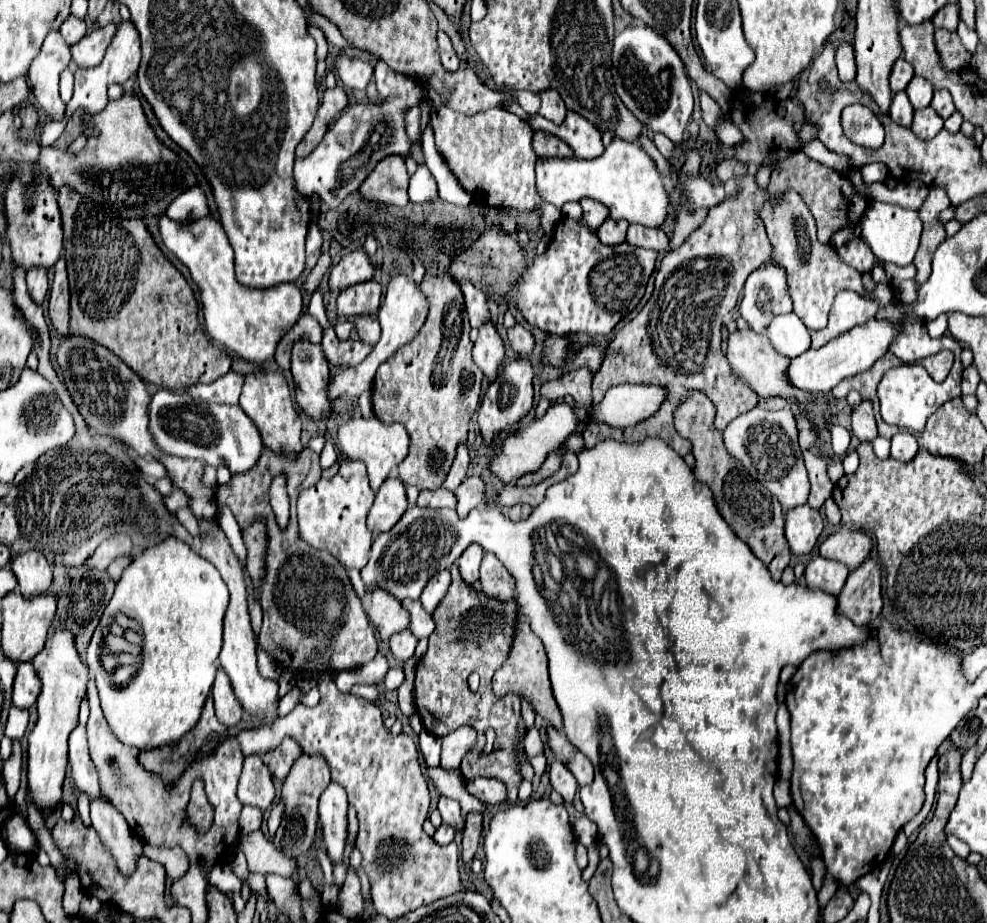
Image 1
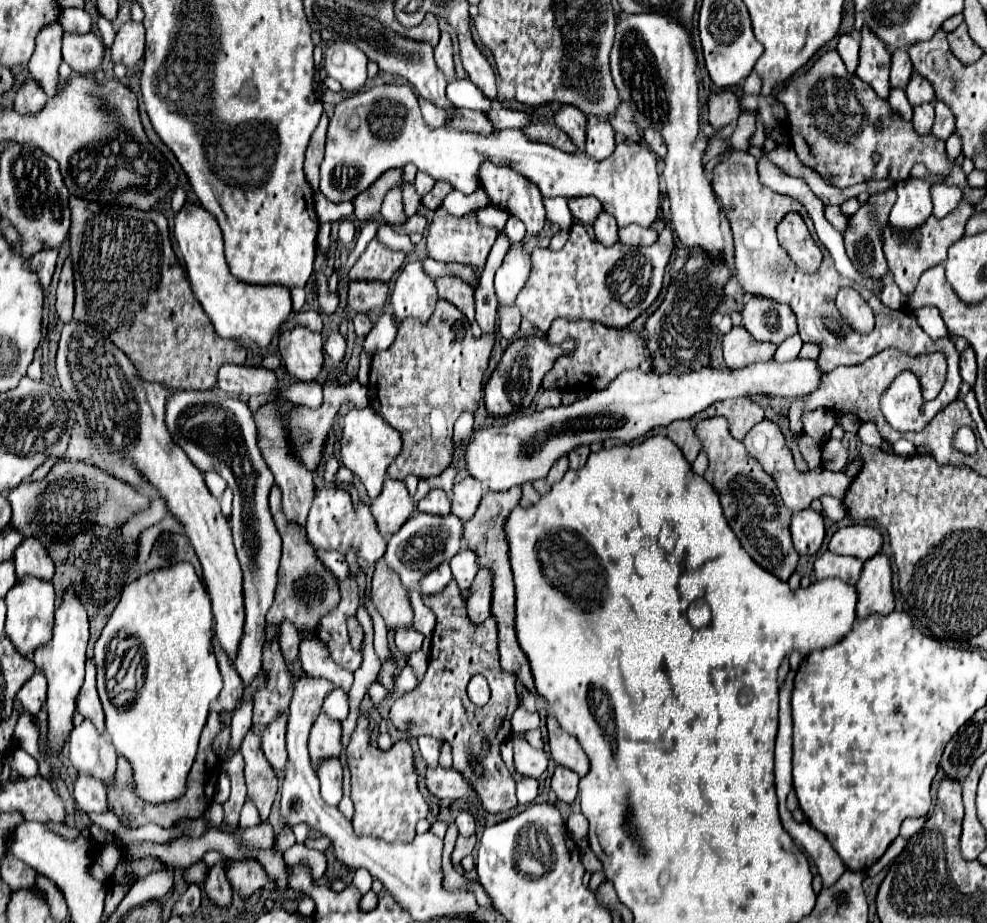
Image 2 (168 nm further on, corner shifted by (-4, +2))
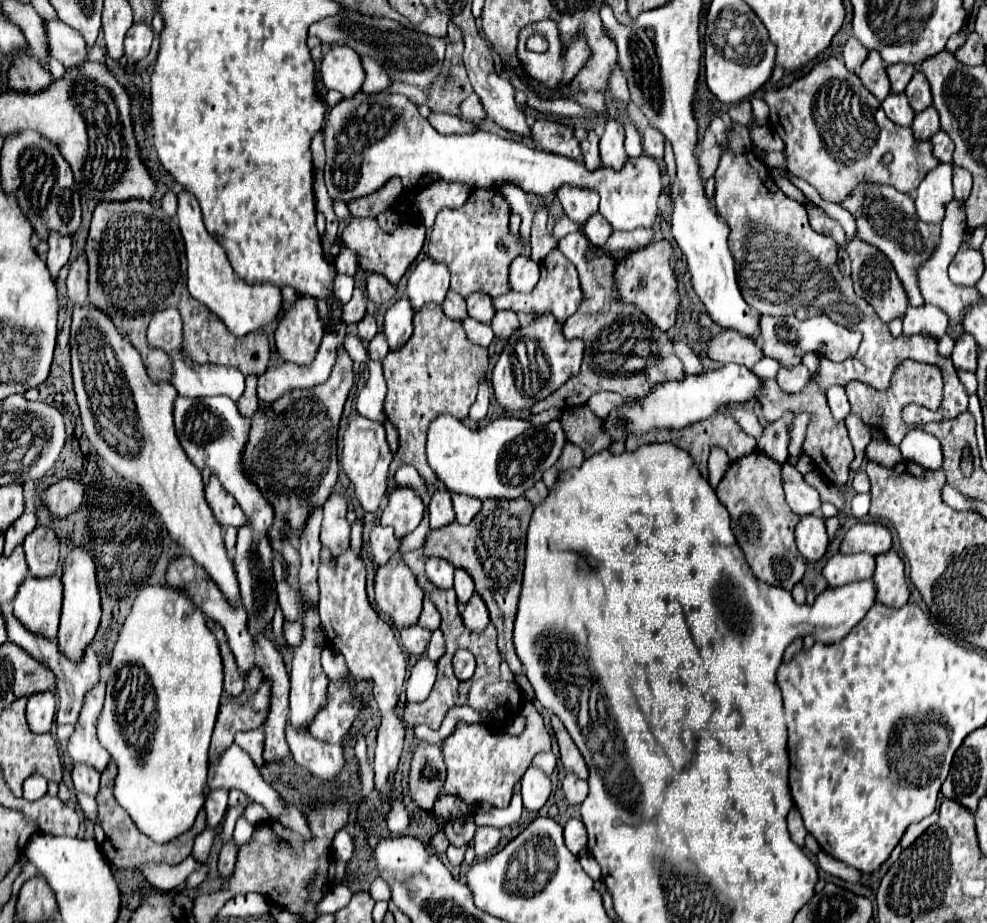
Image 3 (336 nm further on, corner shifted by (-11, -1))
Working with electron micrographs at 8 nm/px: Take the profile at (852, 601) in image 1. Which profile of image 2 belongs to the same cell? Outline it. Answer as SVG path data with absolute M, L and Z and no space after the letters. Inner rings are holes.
M877 553L873 559L865 561L861 579L857 583L859 601L857 601L857 617L865 619L873 613L889 615L895 607L893 595L893 571L889 557L885 553Z

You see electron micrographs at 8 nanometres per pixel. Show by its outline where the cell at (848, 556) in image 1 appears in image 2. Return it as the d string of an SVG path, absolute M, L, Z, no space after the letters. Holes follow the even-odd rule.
M849 525L839 529L829 543L829 551L837 555L853 555L861 561L871 559L881 551L883 535L877 527L871 525ZM831 545L871 545L871 547L831 547Z

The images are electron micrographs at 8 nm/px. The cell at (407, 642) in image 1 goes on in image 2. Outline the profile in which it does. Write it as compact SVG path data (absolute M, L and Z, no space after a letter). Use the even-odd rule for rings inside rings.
M403 627L403 629L395 631L395 645L405 655L419 651L421 643L423 643L423 635L419 631L415 631L413 627Z

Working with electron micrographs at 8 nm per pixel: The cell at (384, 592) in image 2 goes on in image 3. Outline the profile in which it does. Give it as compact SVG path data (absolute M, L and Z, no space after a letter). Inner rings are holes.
M392 556L388 564L380 566L374 578L376 604L388 614L396 628L412 626L422 612L422 590L408 564L400 556Z

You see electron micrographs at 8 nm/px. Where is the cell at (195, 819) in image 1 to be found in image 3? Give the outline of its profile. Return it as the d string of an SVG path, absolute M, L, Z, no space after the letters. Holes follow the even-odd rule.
M112 760L112 762L108 764L108 770L102 772L100 792L98 792L98 796L96 796L96 802L98 802L98 810L100 810L100 820L98 820L98 824L104 828L106 838L112 842L112 846L114 846L114 848L122 854L122 858L126 860L126 864L124 864L122 868L140 868L140 866L144 866L144 864L170 864L170 866L180 864L186 856L192 854L194 836L196 836L198 832L202 832L204 826L206 826L206 810L202 808L202 810L198 812L198 818L196 818L194 826L192 826L188 832L176 836L176 838L170 840L170 842L158 844L158 842L154 842L152 838L148 838L146 834L142 834L142 832L136 828L136 824L132 822L132 818L128 816L128 812L116 802L116 798L114 798L116 770L118 770L118 768L116 768L116 762Z

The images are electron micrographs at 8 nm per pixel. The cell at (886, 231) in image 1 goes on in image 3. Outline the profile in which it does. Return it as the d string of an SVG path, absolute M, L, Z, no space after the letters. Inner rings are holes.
M940 164L926 174L926 178L916 188L916 212L918 218L924 222L938 224L944 218L944 208L948 200L954 198L952 194L952 170L954 164Z

